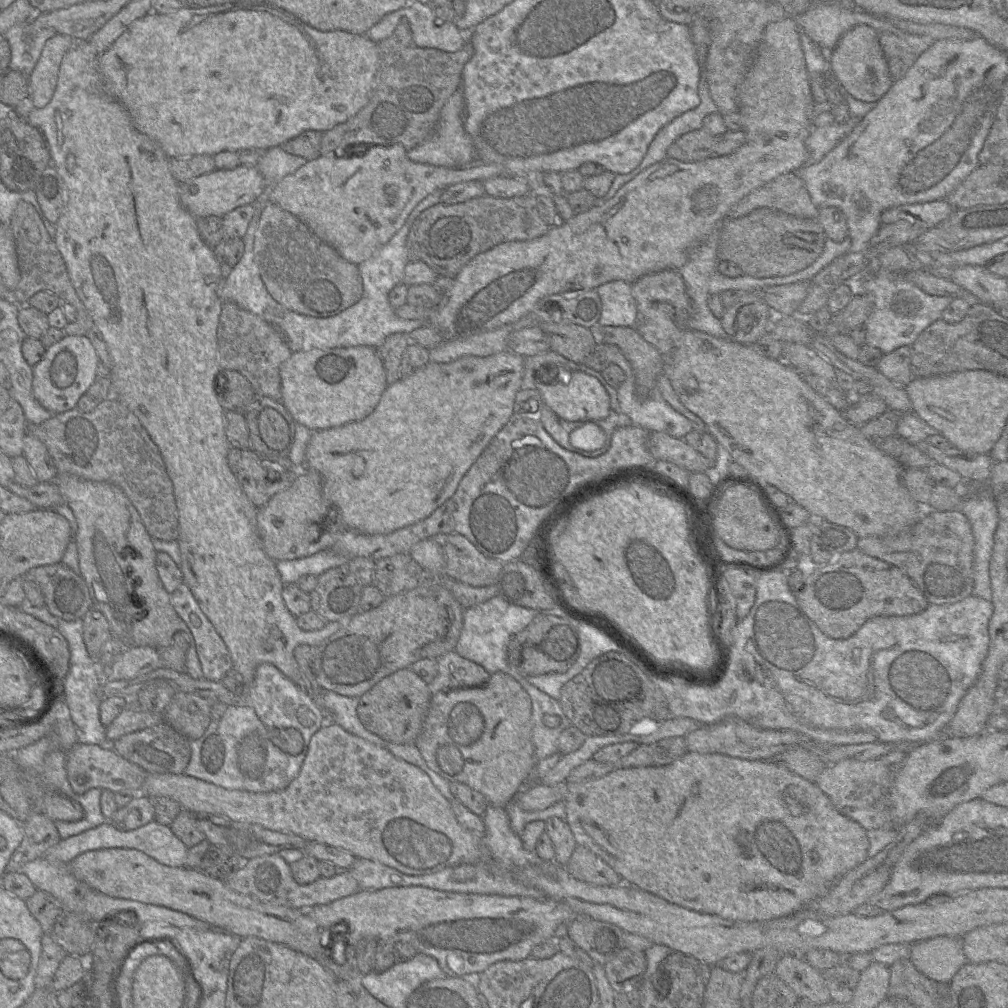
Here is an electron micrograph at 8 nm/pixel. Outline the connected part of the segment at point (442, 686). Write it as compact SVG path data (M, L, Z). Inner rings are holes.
M456 651L448 652L436 659L438 674L428 684L431 692L457 689L476 689L487 683L490 674L480 665L459 656Z

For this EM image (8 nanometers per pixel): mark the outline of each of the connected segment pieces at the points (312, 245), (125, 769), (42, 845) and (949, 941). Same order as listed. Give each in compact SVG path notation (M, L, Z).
M268 202L260 215L254 238L255 263L269 294L296 313L331 317L357 303L363 283L356 264L345 260L318 238L298 217Z
M77 742L66 754L66 772L68 782L77 794L83 794L93 788L141 794L146 774L138 765L119 755L111 745L101 746L80 742Z
M31 811L24 822L24 837L8 861L7 872L20 872L26 863L43 857L60 839L53 820Z
M938 936L911 945L909 958L915 968L941 985L949 985L958 970L967 963L960 937Z

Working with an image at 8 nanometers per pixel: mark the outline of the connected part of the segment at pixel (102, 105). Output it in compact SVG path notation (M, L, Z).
M88 40L75 41L63 56L57 85L49 103L43 108L36 108L29 98L16 106L18 113L42 133L51 154L52 165L61 176L66 188L65 208L55 223L57 231L55 243L65 261L76 294L83 302L87 313L101 332L108 347L112 359L112 368L110 370L111 397L115 397L124 404L146 429L152 441L157 445L167 474L172 481L178 511L179 535L177 542L181 553L179 567L183 575L183 583L189 587L201 610L226 644L232 659L233 669L241 675L246 688L252 683L256 668L262 663L270 663L305 690L305 683L293 654L294 649L300 644L317 647L336 633L344 622L326 622L319 630L303 630L297 625L296 617L291 614L285 605L282 598L284 584L277 570L276 561L271 559L264 551L258 533L258 508L241 489L227 461L230 445L224 429L223 417L225 410L219 403L218 392L215 388L216 376L221 370L217 344L217 328L223 302L217 295L218 286L223 280L220 263L212 249L201 238L196 224L196 217L180 201L179 183L171 173L170 158L156 141L135 128L127 109L120 101L104 90L98 71L98 57L99 55Z

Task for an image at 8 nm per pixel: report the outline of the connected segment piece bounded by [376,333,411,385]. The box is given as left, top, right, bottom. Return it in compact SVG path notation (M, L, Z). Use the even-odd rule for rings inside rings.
M394 333L389 335L376 349L384 366L388 385L400 379L401 360L410 344L408 334Z

